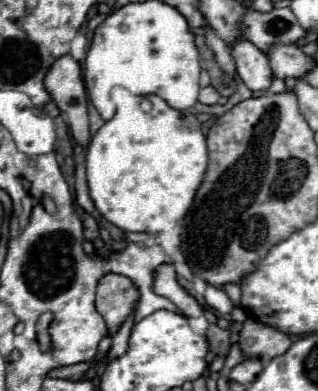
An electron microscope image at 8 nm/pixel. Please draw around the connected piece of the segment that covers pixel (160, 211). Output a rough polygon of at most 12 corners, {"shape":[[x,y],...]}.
{"shape":[[111,90],[91,138],[95,208],[161,232],[207,170],[201,122],[159,96]]}

